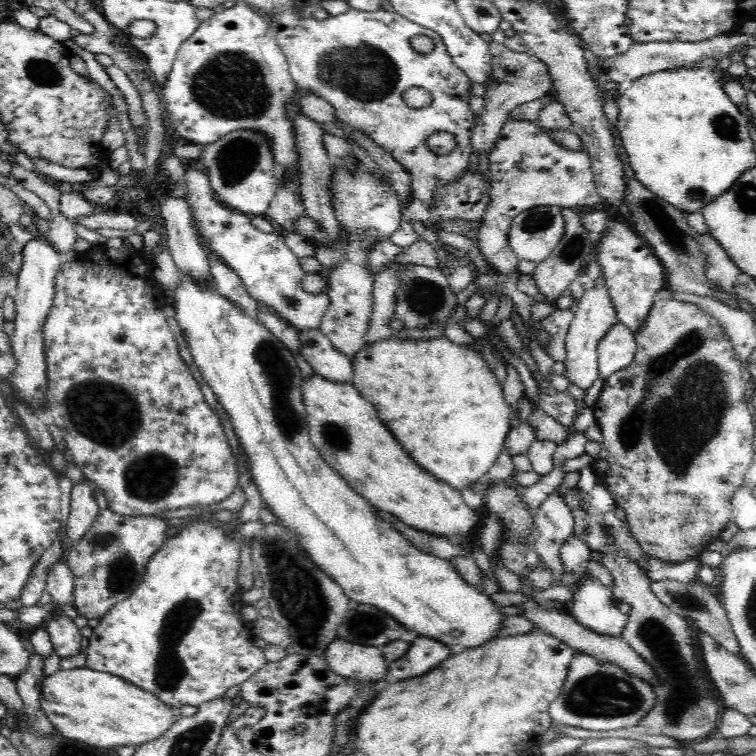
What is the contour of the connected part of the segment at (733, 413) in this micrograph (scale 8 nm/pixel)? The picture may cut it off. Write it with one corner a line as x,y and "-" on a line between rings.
670,298
670,300
656,300
655,304
652,306
652,309
649,312
648,318
641,328
641,330
635,334
637,350
635,354
634,360
630,362
630,364
623,368
622,370
618,370
605,380
604,386
601,390
600,397
596,401
593,406
593,411
596,417
596,424
600,428
604,440
600,445
599,458
600,461
596,465
596,469
598,471
598,481
602,482
604,485
608,487
610,494
614,497
615,503
626,512
627,522
629,526
629,530
631,532
631,536
633,536
638,543
640,543
640,547
645,552
646,556
657,558
658,560
662,560
662,562
671,562
672,564
676,564
676,562
686,562
686,560
690,560
692,558
698,558
698,556
708,549
708,546
719,540
720,532
724,530
724,527
733,520
732,516
732,500
734,499
734,493
736,489
742,484
744,475
747,473
747,470
750,468
752,464
752,458
754,456
754,419
752,417
751,411
749,410
747,403
744,402
744,398
747,394
749,394
748,388
746,388
747,382
747,373
744,372
742,365
739,363
739,358
737,358
735,350
733,349
732,342
720,322
716,320
711,314
708,314
704,311
700,306
697,306
693,303
688,302
680,302
680,300
674,300

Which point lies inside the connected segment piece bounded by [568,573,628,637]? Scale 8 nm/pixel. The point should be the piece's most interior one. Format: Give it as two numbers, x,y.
594,606

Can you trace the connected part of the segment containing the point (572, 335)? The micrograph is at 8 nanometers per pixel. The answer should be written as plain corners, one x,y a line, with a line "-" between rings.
604,274
595,282
594,288
586,291
580,298
580,302
577,304
578,310
576,310
572,319
572,325
566,340
565,375
563,376
569,380
569,383
572,382
584,390
588,390
600,376
598,345
618,321
615,307
605,284

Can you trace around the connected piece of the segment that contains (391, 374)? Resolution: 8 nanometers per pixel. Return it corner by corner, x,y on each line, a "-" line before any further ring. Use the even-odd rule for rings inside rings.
390,338
390,340
382,340
372,345
366,345
353,359
353,372
351,382
362,392
362,396
372,402
378,410
380,420
384,422
384,426
390,428
390,432
396,436
396,440
404,446
404,450
410,454
410,458
414,458
424,470
428,470
434,478
442,480
446,484
452,486
456,490
464,490
470,487
474,482
478,482
483,477
487,477
487,472
496,464
498,455
503,451
504,444
509,441
508,436
511,432
510,420
512,419
513,406
507,404
504,393
502,393
502,385
498,378
488,367
488,363
484,361
482,355
466,344
452,344
446,338
436,338
436,340
398,340
398,338

